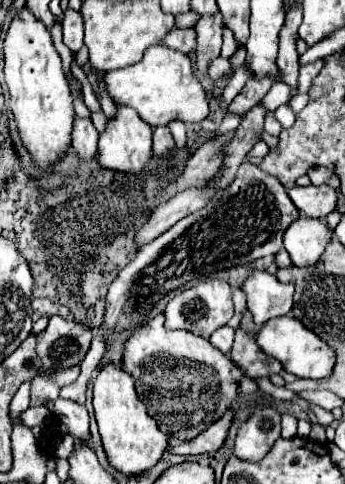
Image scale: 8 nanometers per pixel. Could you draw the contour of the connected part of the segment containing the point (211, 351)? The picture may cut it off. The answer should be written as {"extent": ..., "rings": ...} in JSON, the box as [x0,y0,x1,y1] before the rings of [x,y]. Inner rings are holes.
{"extent":[122,314,242,446],"rings":[[[158,314],[132,332],[126,342],[122,366],[134,376],[138,398],[158,428],[170,438],[172,446],[196,438],[220,420],[234,404],[242,380],[242,370],[208,340],[182,330],[166,330],[164,314]]]}

